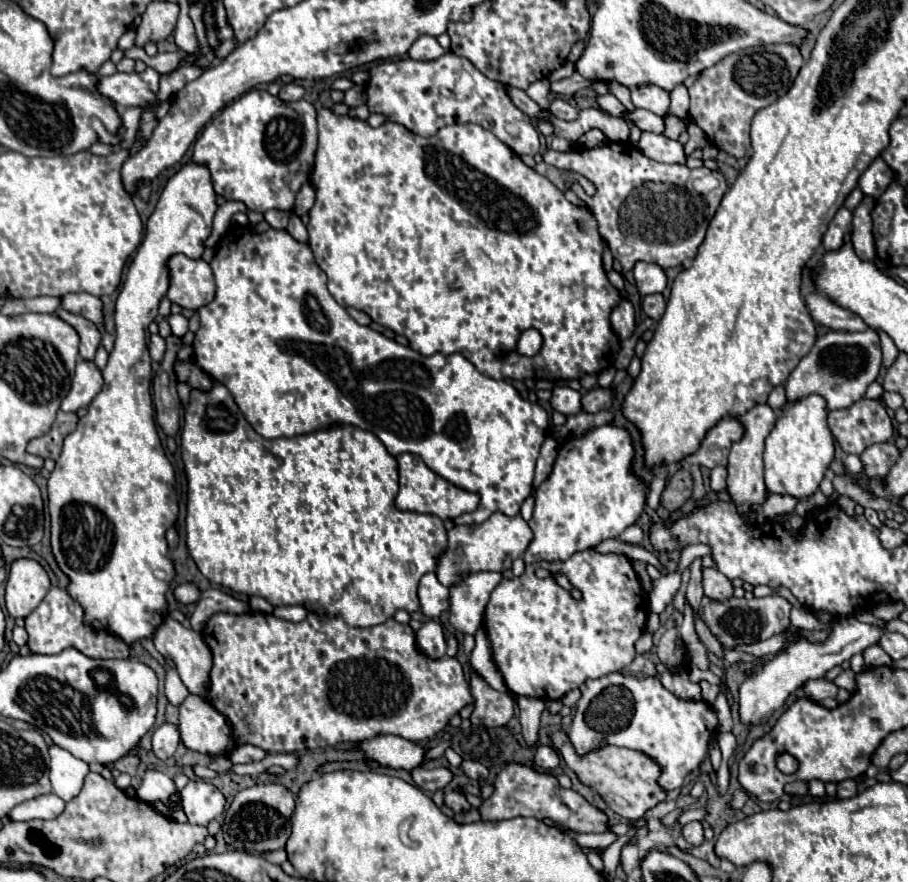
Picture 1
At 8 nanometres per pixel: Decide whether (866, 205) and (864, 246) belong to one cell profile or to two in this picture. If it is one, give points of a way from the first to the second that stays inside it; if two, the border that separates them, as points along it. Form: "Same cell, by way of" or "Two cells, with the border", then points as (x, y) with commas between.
Same cell, by way of (864, 226)

